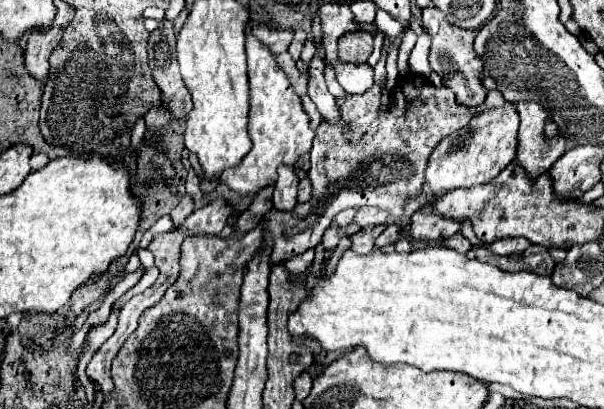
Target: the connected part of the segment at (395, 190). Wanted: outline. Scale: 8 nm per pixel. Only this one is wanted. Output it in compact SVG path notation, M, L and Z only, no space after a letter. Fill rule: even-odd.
M413 72L397 80L397 86L391 92L391 104L385 112L379 108L381 90L381 86L373 86L363 96L337 98L341 122L337 126L321 122L309 152L313 198L305 204L297 204L291 212L267 212L263 222L255 228L257 232L249 232L249 236L239 242L237 254L241 254L245 246L249 256L253 256L263 244L265 230L271 230L271 264L285 262L309 248L315 248L321 242L325 228L329 228L333 216L345 208L375 206L387 210L393 218L403 216L405 198L417 196L423 190L429 154L441 138L453 134L459 128L465 128L465 124L471 120L471 112L469 108L457 104L449 88L435 88L427 78ZM345 124L351 124L347 134L343 132ZM251 244L257 248L251 250Z

